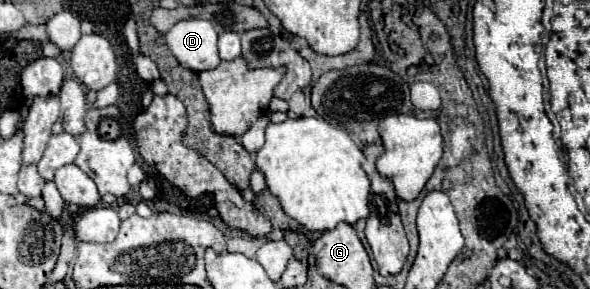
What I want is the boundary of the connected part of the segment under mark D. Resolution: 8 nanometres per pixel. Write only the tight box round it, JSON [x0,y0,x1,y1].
[166,20,220,72]

